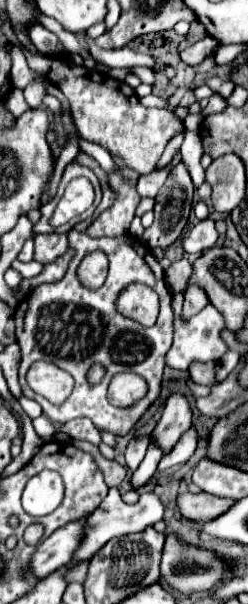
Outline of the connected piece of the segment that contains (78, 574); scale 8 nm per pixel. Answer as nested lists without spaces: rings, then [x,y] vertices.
[[[81,562],[79,566],[75,566],[75,570],[67,570],[67,584],[71,584],[71,582],[83,584],[87,578],[87,566],[89,566],[89,562]]]

